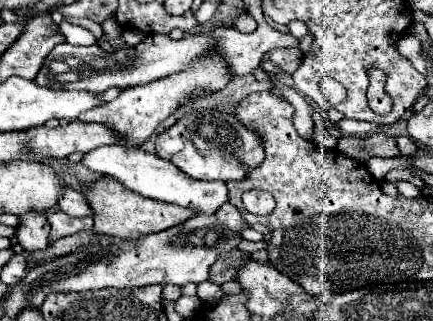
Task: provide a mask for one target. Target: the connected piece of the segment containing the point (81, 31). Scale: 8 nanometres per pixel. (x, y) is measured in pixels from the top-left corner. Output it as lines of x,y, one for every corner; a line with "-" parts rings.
62,21
60,29
64,31
66,41
72,43
72,45
94,45
96,43
96,37
84,27
78,27
78,25
72,25
68,21

